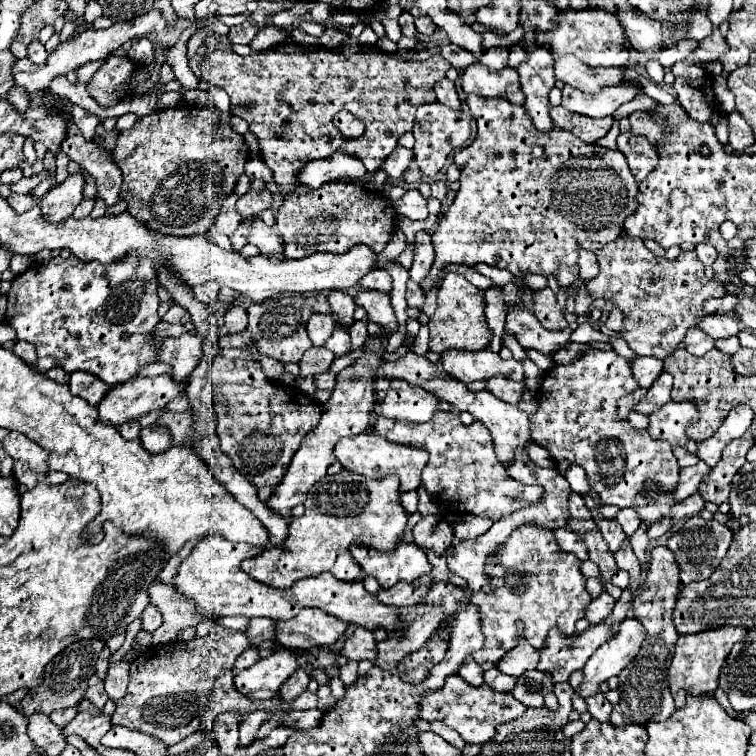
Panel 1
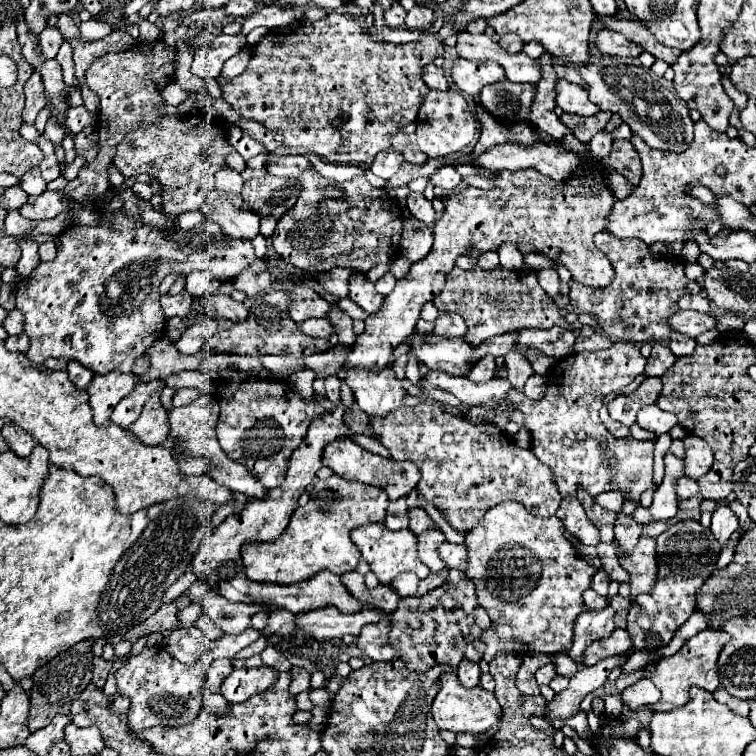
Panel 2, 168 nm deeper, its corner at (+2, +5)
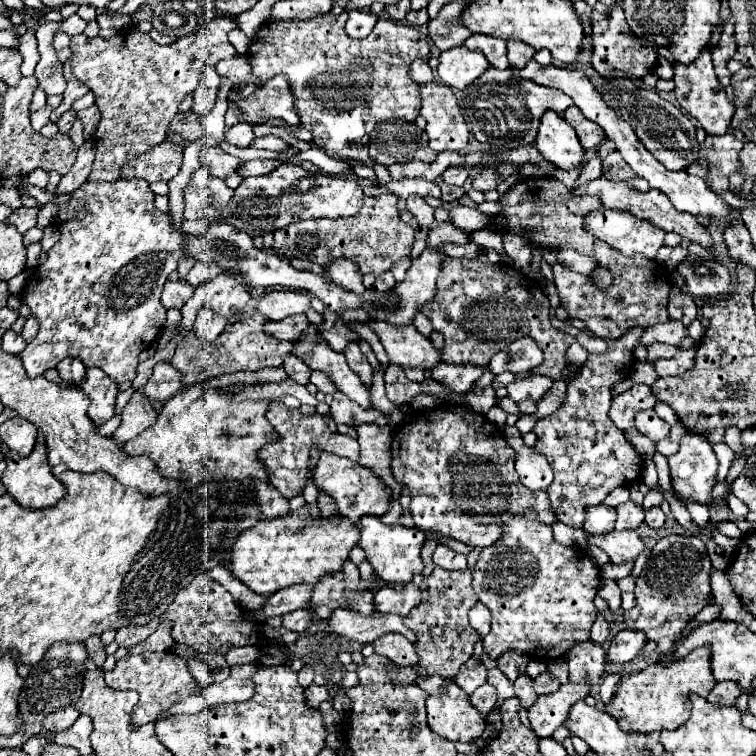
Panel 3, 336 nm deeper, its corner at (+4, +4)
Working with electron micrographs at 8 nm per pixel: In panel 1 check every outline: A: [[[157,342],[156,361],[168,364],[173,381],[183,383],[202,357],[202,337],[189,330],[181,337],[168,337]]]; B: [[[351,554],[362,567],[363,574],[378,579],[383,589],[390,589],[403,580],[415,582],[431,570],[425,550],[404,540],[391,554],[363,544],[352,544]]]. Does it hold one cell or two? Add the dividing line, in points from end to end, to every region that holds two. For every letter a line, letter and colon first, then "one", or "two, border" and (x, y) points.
A: one
B: one

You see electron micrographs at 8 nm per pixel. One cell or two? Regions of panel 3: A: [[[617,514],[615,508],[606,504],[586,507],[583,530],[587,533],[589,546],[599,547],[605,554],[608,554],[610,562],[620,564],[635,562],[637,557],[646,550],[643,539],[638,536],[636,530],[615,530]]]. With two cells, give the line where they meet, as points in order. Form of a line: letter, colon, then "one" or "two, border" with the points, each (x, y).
A: two, border (614, 530), (600, 534), (587, 536)

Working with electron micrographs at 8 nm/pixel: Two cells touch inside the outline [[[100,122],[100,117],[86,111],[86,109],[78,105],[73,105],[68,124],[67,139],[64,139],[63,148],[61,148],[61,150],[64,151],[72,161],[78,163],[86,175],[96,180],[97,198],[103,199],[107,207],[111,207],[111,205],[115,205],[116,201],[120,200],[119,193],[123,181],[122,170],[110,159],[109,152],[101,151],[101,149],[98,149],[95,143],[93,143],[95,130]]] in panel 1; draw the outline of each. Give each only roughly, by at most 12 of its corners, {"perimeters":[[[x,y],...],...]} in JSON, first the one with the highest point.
{"perimeters":[[[73,105],[70,120],[84,140],[93,141],[100,117]],[[72,120],[61,150],[96,180],[107,207],[120,200],[122,170],[84,140]]]}

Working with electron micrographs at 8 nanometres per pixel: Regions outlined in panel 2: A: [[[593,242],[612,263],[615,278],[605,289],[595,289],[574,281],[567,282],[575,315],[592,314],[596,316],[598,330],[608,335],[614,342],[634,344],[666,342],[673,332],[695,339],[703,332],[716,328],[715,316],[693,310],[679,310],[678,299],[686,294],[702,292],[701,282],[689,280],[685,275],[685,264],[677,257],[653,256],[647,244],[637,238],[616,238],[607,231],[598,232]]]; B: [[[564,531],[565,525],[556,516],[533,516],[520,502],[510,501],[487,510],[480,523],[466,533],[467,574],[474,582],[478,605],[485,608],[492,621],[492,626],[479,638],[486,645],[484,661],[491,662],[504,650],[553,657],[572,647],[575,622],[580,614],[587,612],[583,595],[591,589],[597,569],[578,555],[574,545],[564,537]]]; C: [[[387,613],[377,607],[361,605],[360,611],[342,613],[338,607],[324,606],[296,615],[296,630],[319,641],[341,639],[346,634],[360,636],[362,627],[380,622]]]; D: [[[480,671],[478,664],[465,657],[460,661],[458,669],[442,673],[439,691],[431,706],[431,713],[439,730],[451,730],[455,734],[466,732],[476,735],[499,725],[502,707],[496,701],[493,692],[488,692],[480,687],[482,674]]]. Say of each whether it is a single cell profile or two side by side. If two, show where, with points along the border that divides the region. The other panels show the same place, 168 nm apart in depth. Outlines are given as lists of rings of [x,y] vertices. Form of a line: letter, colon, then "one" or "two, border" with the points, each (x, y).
A: two, border (678, 310), (672, 313), (666, 320), (666, 324), (674, 331)
B: one
C: one
D: two, border (455, 670), (458, 680), (465, 687), (472, 688), (479, 685)

